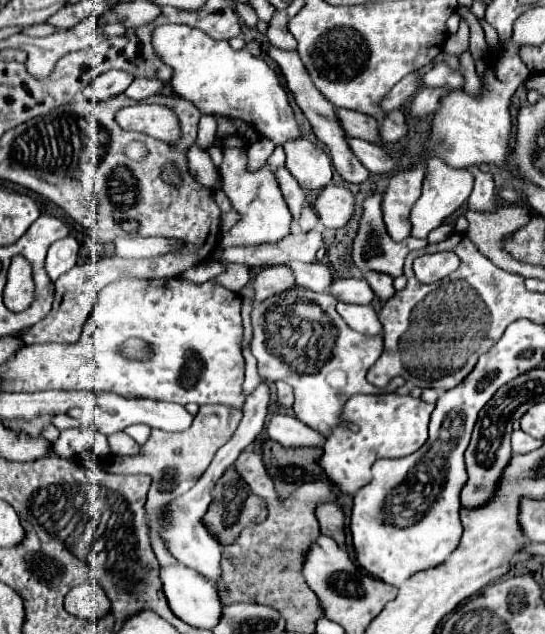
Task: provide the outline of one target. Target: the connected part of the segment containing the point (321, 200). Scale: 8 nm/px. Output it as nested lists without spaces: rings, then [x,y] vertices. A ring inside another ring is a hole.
[[[327,184],[327,188],[319,190],[313,210],[325,228],[341,228],[353,214],[353,202],[353,194],[347,188]]]

